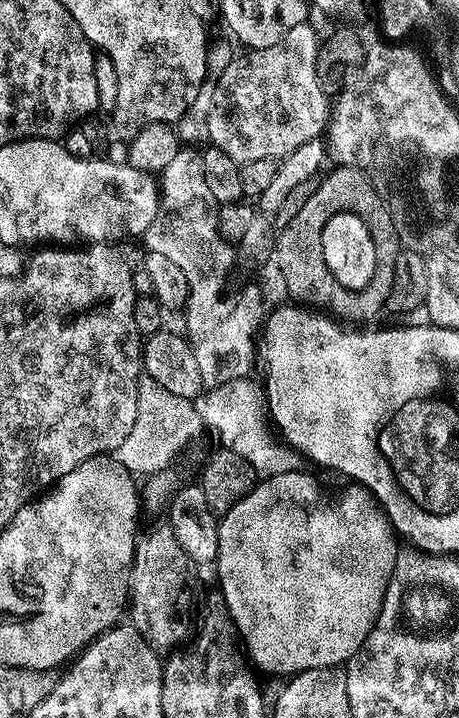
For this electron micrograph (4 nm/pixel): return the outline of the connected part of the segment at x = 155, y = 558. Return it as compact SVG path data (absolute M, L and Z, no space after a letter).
M166 522L150 525L148 533L145 536L143 533L139 537L134 563L130 569L130 577L132 576L130 623L138 630L138 634L142 634L142 638L146 638L146 642L152 648L175 649L183 645L193 631L194 616L192 620L192 592L188 589L188 568L190 569L188 555L178 546L178 538L174 538L174 530Z

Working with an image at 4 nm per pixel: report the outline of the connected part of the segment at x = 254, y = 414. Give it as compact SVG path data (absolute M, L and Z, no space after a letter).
M247 377L232 379L211 389L200 406L203 425L217 432L219 443L223 447L231 448L240 457L246 459L259 479L299 471L304 464L303 457L275 436L259 389L256 390L250 381L251 379Z

